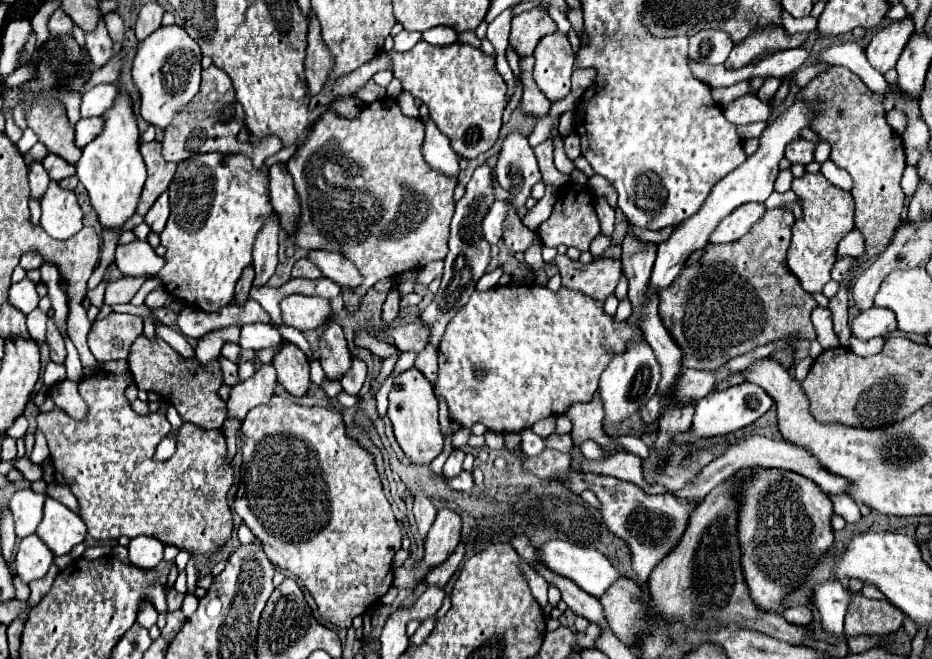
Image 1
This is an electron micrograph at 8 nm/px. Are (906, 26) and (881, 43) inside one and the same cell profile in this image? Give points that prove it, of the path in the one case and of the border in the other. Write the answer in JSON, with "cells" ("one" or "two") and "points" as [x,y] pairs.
{"cells":"one","points":[[895,38]]}

